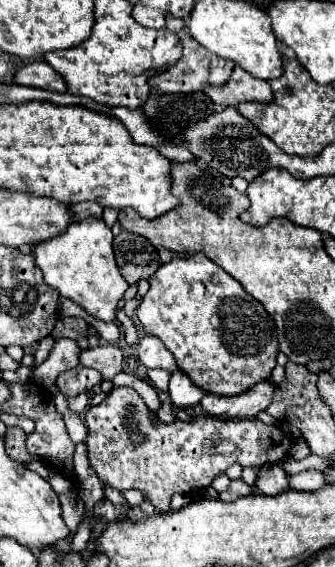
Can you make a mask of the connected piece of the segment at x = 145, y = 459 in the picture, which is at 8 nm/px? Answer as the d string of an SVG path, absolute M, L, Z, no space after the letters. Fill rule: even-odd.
M114 388L98 406L92 406L84 416L86 428L88 428L88 460L98 478L104 484L110 484L110 488L124 490L140 490L148 498L148 502L160 510L170 508L170 496L174 492L190 494L196 490L202 490L212 484L212 480L226 472L230 464L240 462L242 466L264 466L268 462L280 462L288 456L288 448L292 444L292 438L288 438L280 428L268 426L260 420L226 420L216 416L198 416L192 422L174 420L172 424L156 424L152 426L152 420L148 418L148 406L132 388ZM132 434L142 434L142 442L134 442Z

